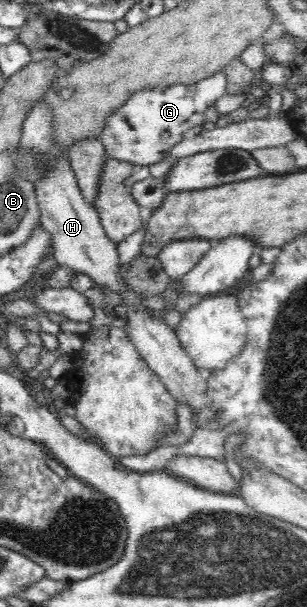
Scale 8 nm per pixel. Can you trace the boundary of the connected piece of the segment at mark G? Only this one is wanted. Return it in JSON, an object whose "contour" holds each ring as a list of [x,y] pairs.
{"contour":[[[224,71],[210,75],[198,83],[174,85],[168,88],[143,90],[130,97],[126,104],[108,119],[102,141],[110,158],[126,161],[137,168],[150,167],[166,159],[170,149],[193,134],[205,123],[204,113],[226,93],[227,75]]]}

